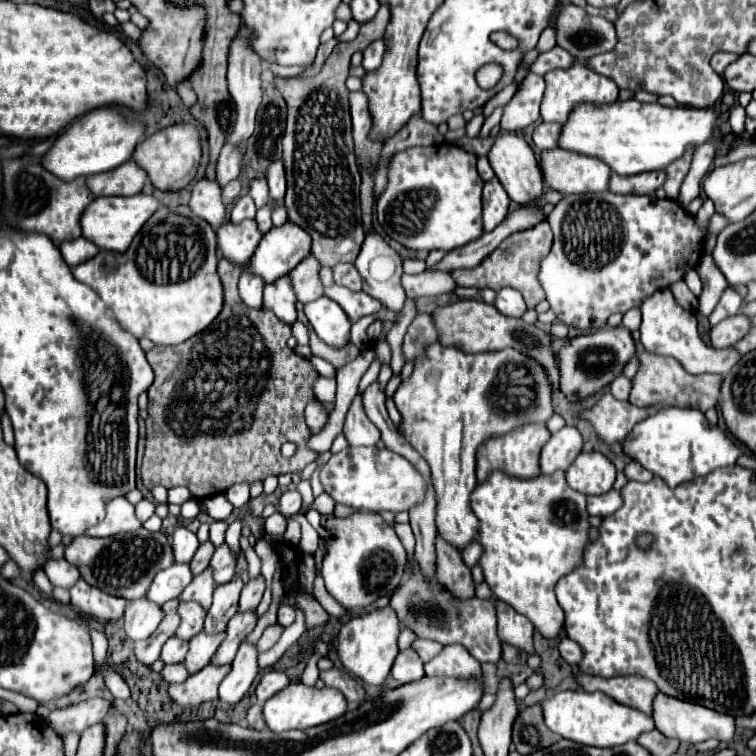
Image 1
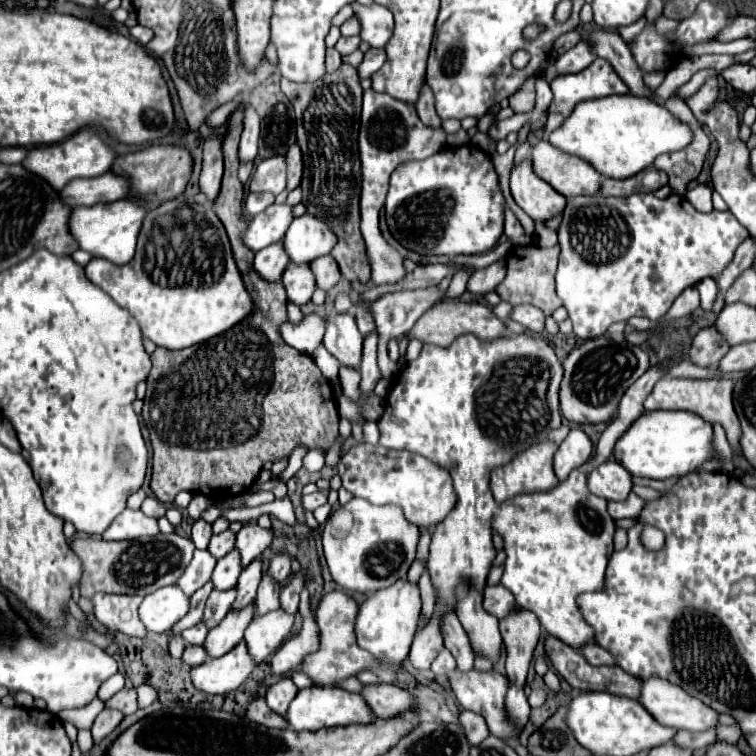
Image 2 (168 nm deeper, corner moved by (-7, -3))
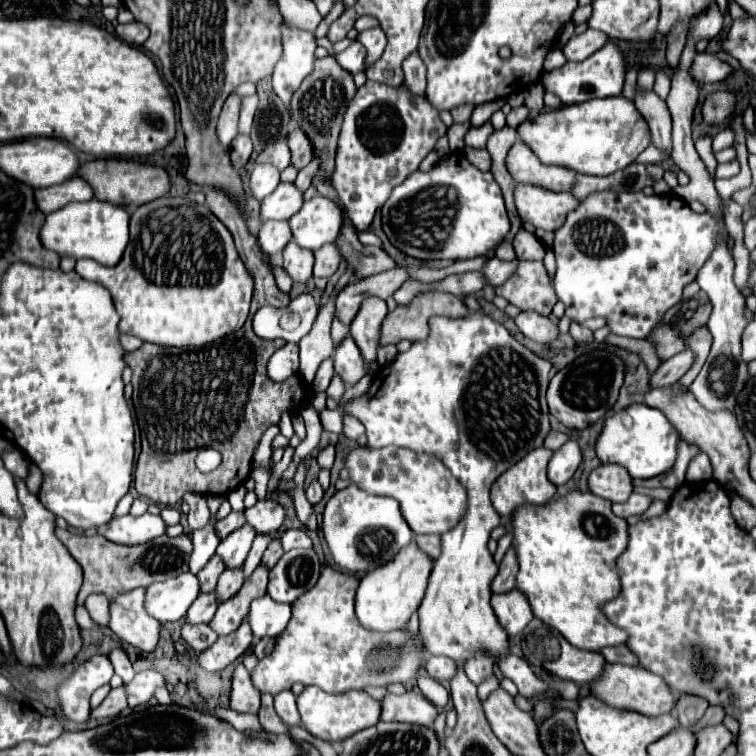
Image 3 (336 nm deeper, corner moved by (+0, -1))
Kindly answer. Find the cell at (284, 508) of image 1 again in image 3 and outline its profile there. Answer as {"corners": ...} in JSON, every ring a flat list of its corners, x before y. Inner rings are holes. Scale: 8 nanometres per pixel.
{"corners":[[313,481,307,489,305,489,305,497,311,505,317,505,321,499,323,499,323,489,319,485,319,481]]}

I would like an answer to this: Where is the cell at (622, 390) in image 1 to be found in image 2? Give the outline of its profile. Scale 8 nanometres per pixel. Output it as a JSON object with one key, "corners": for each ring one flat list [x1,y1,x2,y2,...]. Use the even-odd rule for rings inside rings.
{"corners":[[682,353,666,359,666,365,650,365,650,369,624,393,618,407,618,417,602,433,602,443,596,449,594,459,572,471,568,481,562,481,552,491,512,497,512,501,500,505,492,519,492,527,502,535,506,551,504,575,500,583,512,591,516,605,538,615,544,633,564,639,564,643,568,643,570,647,580,649,594,639,594,629,584,621,576,599,580,593,600,591,600,587,604,587,606,565,610,555,614,553,616,523,608,515,608,501,588,491,588,473,596,469,602,461,610,459,614,443,632,425,632,421,644,413,642,403,656,381,664,377,668,373,668,367,680,359]]}

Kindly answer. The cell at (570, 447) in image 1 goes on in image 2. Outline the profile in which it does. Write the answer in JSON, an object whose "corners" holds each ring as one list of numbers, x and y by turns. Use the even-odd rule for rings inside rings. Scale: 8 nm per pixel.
{"corners":[[574,427,564,439,564,443,558,447,558,453,554,455,556,477,560,481,568,479,570,471,584,465,590,459,590,455,592,455,592,443,588,435,580,427]]}

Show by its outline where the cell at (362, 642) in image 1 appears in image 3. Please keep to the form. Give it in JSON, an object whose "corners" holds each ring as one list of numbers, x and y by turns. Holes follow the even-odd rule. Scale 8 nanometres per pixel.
{"corners":[[411,541,405,549,401,549,401,553,397,553,397,557,393,557,393,561,367,573,357,587,357,599,355,599,355,613,361,625,377,633,403,629,425,597,431,567,433,561,423,551,419,551,417,545]]}

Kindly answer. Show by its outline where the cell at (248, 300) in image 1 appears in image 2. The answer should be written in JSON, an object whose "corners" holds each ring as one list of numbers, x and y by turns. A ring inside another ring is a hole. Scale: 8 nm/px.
{"corners":[[274,243,274,245,268,245,264,249,260,249,256,253,256,259,254,259,254,267,256,271,266,279,266,281,278,281,280,275,284,273,288,265,288,255,284,251,284,245,282,243]]}

